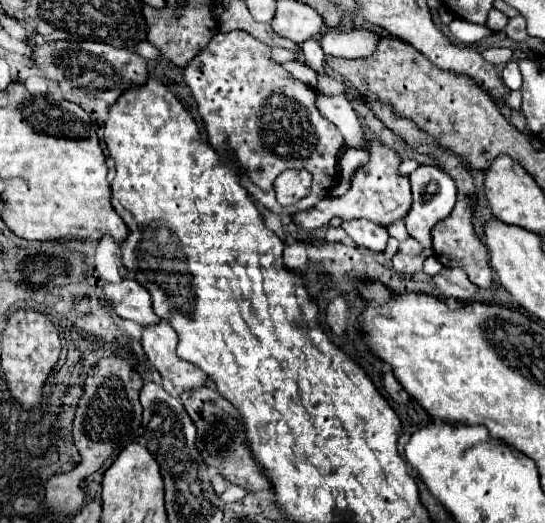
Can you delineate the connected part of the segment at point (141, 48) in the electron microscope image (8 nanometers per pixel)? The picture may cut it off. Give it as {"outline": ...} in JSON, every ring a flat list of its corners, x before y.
{"outline":[[147,41,140,42,140,44,137,44,134,49,140,54,140,56,146,59,158,59,161,57,158,49]]}

